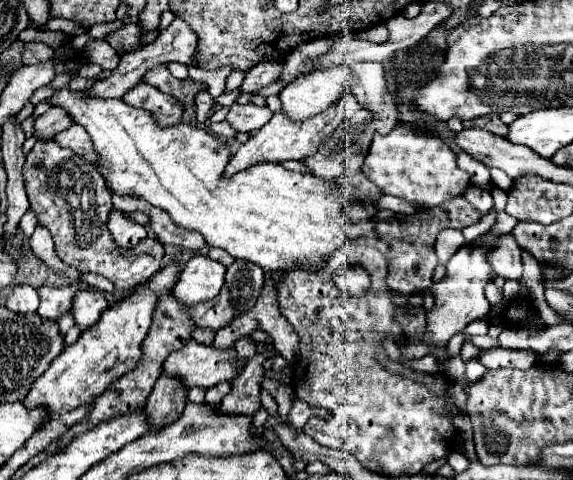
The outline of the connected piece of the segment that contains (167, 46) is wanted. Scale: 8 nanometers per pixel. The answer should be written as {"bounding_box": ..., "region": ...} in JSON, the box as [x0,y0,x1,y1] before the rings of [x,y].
{"bounding_box":[90,17,198,99],"region":[[[176,17],[176,19],[170,23],[170,27],[164,29],[164,31],[160,33],[160,37],[158,37],[154,43],[144,45],[144,47],[140,47],[138,51],[124,53],[124,55],[120,57],[118,67],[112,71],[112,75],[110,75],[108,79],[96,81],[96,85],[90,89],[90,95],[94,95],[94,97],[104,97],[104,99],[108,99],[108,97],[124,97],[132,87],[136,87],[136,85],[140,83],[140,79],[144,77],[144,73],[146,73],[148,69],[152,69],[154,65],[166,63],[166,61],[176,61],[176,63],[182,63],[182,65],[188,65],[188,67],[190,67],[190,65],[192,65],[192,67],[198,67],[198,63],[196,63],[196,59],[194,59],[196,53],[198,53],[196,45],[198,45],[198,35],[196,35],[192,29],[189,29],[186,21],[182,21],[180,17]]]}

